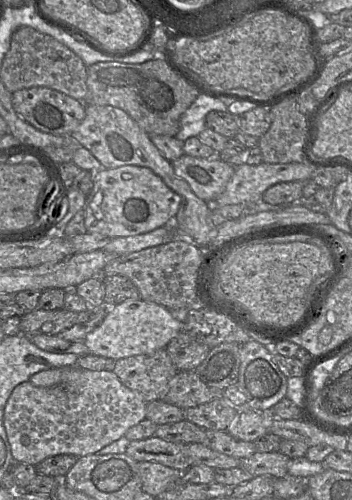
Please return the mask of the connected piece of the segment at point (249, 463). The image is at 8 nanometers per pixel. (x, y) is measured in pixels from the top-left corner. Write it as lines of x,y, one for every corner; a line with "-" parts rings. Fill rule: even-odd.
255,452
249,457
240,460
239,467
257,477
272,476
276,479
286,477
287,465
290,458
278,452

